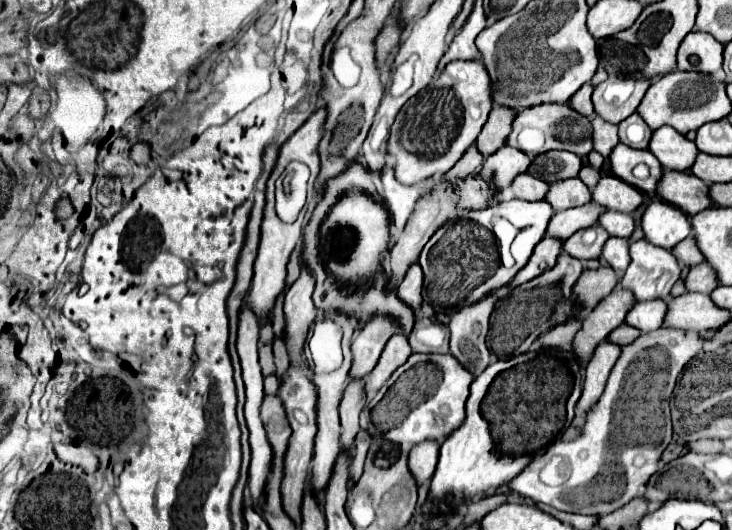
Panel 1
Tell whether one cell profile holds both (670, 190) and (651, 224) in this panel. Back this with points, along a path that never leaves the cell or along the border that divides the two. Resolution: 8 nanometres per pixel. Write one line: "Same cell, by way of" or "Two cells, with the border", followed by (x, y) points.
Two cells, with the border (656, 197), (663, 201), (669, 202), (671, 205), (674, 205), (675, 207), (678, 207), (680, 210), (682, 210), (682, 212), (685, 212), (690, 218)

